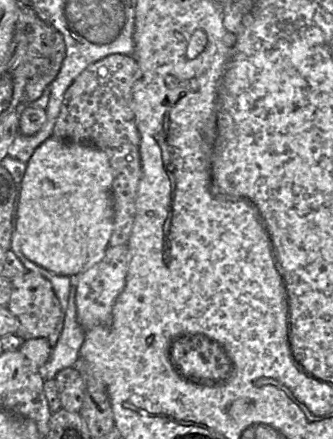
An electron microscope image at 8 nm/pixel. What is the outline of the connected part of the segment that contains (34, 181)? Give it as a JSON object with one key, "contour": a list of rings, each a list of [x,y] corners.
{"contour":[[[54,135],[46,139],[28,161],[20,191],[16,232],[25,257],[54,274],[72,278],[100,262],[109,246],[114,225],[112,182],[113,171],[102,150]]]}

